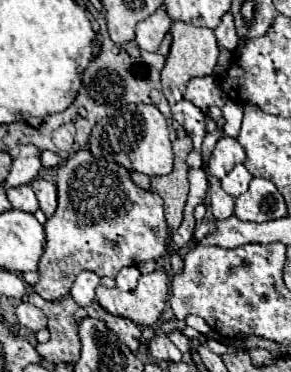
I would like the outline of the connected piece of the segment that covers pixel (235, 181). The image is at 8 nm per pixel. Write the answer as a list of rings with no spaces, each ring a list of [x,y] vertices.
[[[237,164],[231,172],[227,172],[227,176],[221,180],[221,186],[223,186],[223,190],[227,192],[227,194],[231,194],[233,198],[237,198],[237,196],[241,196],[245,190],[247,190],[247,186],[249,186],[249,182],[251,182],[251,174],[249,174],[249,170],[243,166],[243,164]]]

